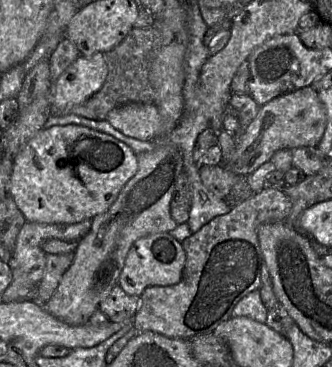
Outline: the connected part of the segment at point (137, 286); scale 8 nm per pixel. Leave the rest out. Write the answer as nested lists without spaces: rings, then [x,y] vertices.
[[[162,232],[144,236],[137,239],[128,251],[118,284],[131,296],[141,296],[150,286],[175,285],[182,278],[185,262],[186,254],[182,243],[170,233]]]

